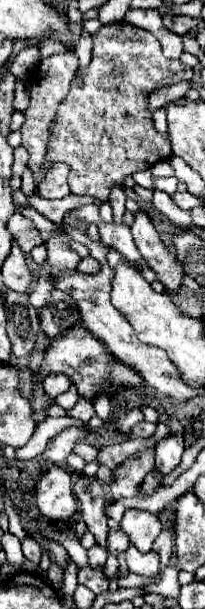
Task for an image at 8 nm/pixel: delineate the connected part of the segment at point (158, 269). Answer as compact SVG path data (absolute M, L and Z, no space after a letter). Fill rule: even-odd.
M143 211L133 213L131 233L133 233L139 253L149 261L151 269L159 275L159 281L171 293L175 293L181 285L183 269L177 265L177 259L173 255L169 255L167 247L161 241L161 235L157 233L157 229L147 213L143 213Z

